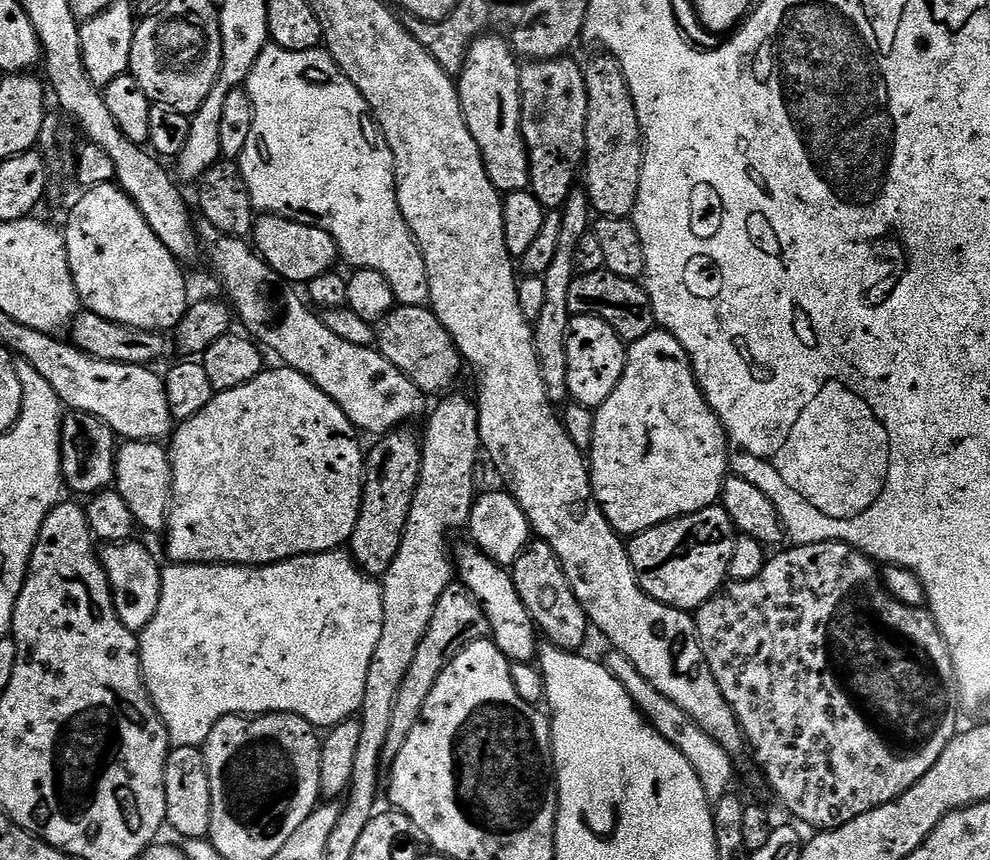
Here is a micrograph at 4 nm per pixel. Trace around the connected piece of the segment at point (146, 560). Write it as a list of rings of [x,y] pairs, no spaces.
[[[133,538],[117,544],[104,544],[98,552],[100,565],[106,570],[108,581],[112,587],[112,597],[118,618],[122,618],[122,626],[126,626],[126,630],[137,634],[146,626],[150,626],[150,618],[154,618],[154,613],[158,610],[158,598],[162,598],[162,578],[160,577],[162,564],[159,564],[152,557],[151,550],[146,545],[139,544],[138,540]]]

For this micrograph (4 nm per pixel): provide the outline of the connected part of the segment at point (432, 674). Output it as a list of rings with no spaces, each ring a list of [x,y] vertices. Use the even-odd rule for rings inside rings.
[[[453,582],[438,598],[438,606],[434,606],[434,616],[430,618],[430,626],[426,626],[426,634],[422,642],[418,642],[418,651],[414,654],[414,662],[410,662],[410,670],[406,670],[406,678],[402,678],[402,686],[398,690],[398,698],[394,698],[394,714],[390,721],[390,731],[386,737],[386,746],[382,750],[382,760],[391,766],[394,758],[398,758],[398,750],[406,746],[406,738],[410,738],[410,730],[418,726],[422,710],[426,706],[426,698],[430,698],[430,690],[434,690],[434,682],[438,682],[438,674],[466,646],[475,640],[485,639],[490,633],[490,622],[480,608],[480,603],[468,593],[467,588],[459,582]]]

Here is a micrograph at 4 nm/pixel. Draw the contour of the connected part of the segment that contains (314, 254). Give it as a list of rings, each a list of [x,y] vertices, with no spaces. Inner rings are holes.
[[[257,215],[250,240],[264,261],[280,275],[281,281],[292,286],[306,286],[314,278],[337,267],[338,249],[334,238],[326,234],[326,230],[301,224],[298,220],[287,220],[285,216]]]

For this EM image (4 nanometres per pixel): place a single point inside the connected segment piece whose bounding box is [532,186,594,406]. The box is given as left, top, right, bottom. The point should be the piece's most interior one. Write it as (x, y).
(550, 332)

